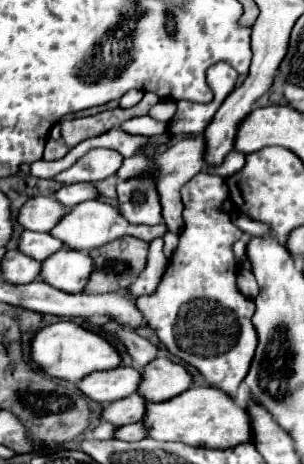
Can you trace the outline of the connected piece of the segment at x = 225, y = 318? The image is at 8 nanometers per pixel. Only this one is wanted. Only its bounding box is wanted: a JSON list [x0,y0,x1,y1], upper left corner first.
[136,171,258,397]

